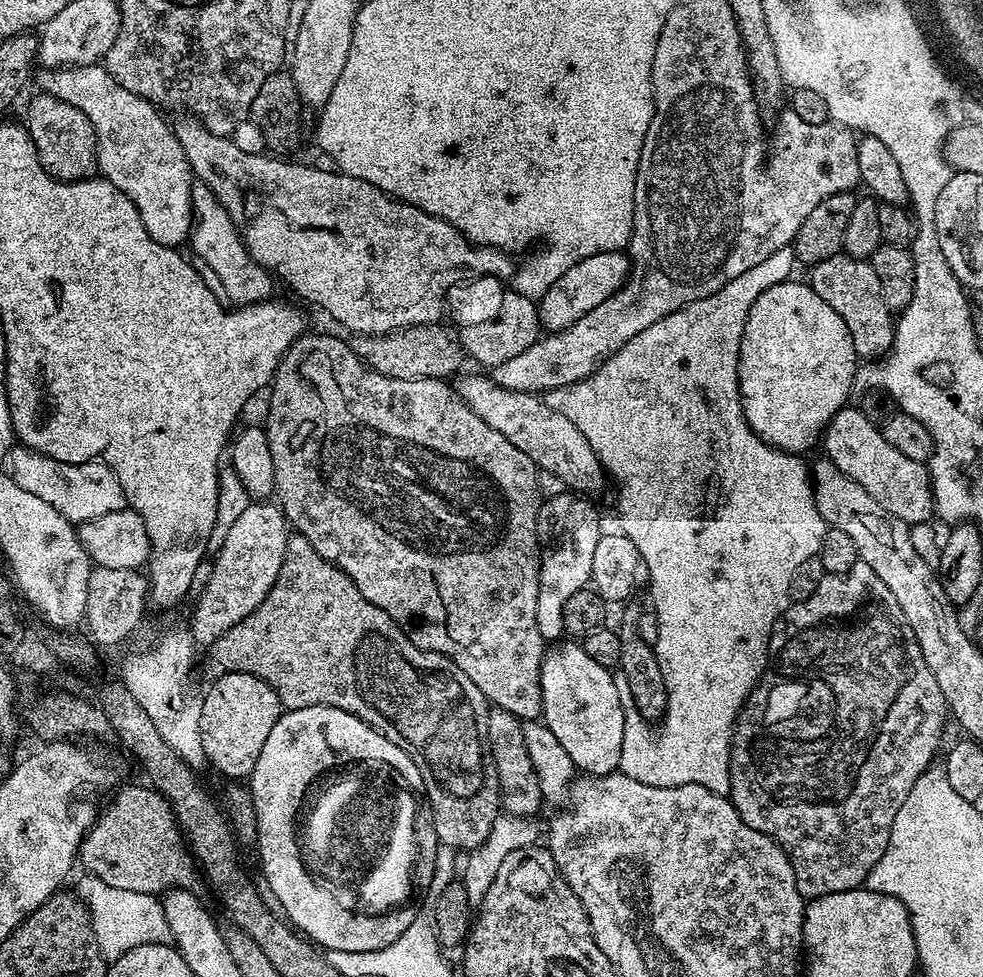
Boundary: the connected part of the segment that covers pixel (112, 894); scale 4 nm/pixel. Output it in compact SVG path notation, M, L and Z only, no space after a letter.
M91 874L81 875L78 895L88 907L92 929L98 938L98 946L105 961L117 960L122 954L147 944L166 944L171 941L170 926L166 922L163 903L150 894L134 894L134 890L118 890L118 886L106 886L102 878Z

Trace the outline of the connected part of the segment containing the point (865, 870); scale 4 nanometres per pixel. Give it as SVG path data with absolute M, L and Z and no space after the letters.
M862 562L850 566L850 570L840 576L826 574L822 582L818 582L818 590L814 590L810 598L789 603L788 609L780 615L774 626L768 643L768 666L748 695L748 701L741 708L736 725L732 728L732 743L728 745L728 790L731 802L750 827L771 836L787 854L798 890L808 900L861 887L867 881L870 870L874 870L878 858L882 858L888 849L892 823L902 802L906 802L914 782L918 782L921 774L933 767L935 760L932 759L936 756L936 747L944 732L944 719L947 721L949 716L942 690L938 690L938 682L934 682L934 674L930 674L926 658L922 658L922 650L918 650L914 630L910 630L906 614L902 614L902 606L898 606L886 582L882 582L882 578L878 578L878 574L874 574L874 570Z

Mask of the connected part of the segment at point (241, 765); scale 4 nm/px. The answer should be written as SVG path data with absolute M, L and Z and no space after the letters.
M224 672L209 686L208 692L203 693L201 702L201 734L202 746L205 747L206 758L209 765L217 768L228 778L240 778L236 776L251 777L254 766L258 762L258 754L262 746L266 746L266 738L270 730L274 730L274 722L282 715L278 694L266 682L254 678L254 674L242 674L241 672Z

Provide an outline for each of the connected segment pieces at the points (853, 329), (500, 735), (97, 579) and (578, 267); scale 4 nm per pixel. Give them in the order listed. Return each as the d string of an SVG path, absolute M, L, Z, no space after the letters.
M841 254L811 265L810 272L814 294L818 294L818 298L827 302L836 311L838 318L846 322L846 330L850 330L857 357L883 357L892 346L894 312L883 300L882 286L879 285L874 266L868 260Z
M495 706L489 707L486 718L486 752L496 769L500 787L500 807L509 816L535 817L545 803L538 786L538 775L531 765L523 737L524 725L514 714Z
M93 567L86 590L86 610L83 623L88 624L87 635L93 644L120 644L140 624L144 616L144 607L149 607L148 578L143 571L110 570Z
M623 251L590 254L590 258L582 258L570 266L570 270L566 270L566 274L562 274L562 278L558 278L558 282L554 282L554 286L546 290L546 294L538 301L543 331L551 334L574 326L582 314L590 314L594 306L606 302L606 298L613 296L623 286L628 279L629 267L630 261Z

